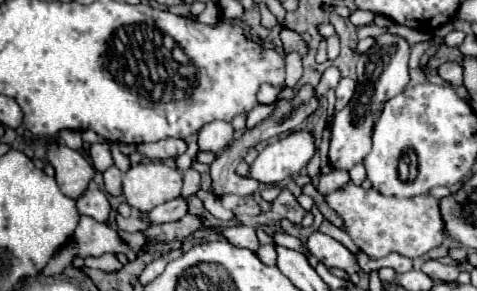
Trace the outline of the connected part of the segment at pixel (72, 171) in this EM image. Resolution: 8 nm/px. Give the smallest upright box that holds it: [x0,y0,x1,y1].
[48,142,94,200]

